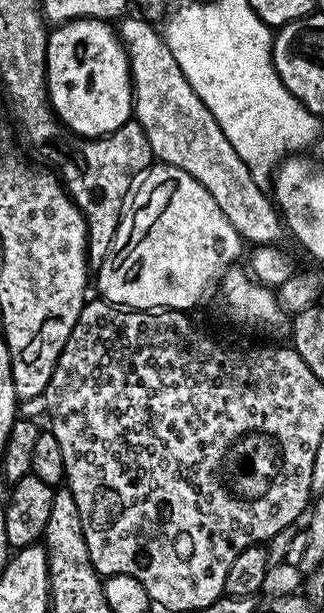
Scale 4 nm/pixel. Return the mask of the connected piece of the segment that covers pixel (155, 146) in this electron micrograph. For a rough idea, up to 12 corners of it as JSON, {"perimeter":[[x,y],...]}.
{"perimeter":[[120,19],[133,118],[246,243],[280,243],[274,201],[148,19]]}

